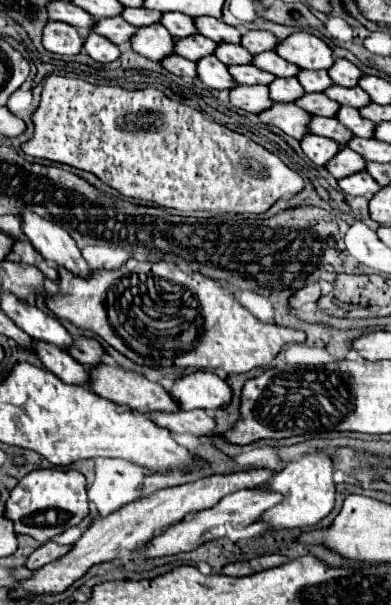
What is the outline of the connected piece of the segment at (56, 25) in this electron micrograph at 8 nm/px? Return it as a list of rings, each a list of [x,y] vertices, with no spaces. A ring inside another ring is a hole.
[[[47,21],[43,27],[43,47],[57,55],[77,55],[83,47],[83,33],[61,21]]]

